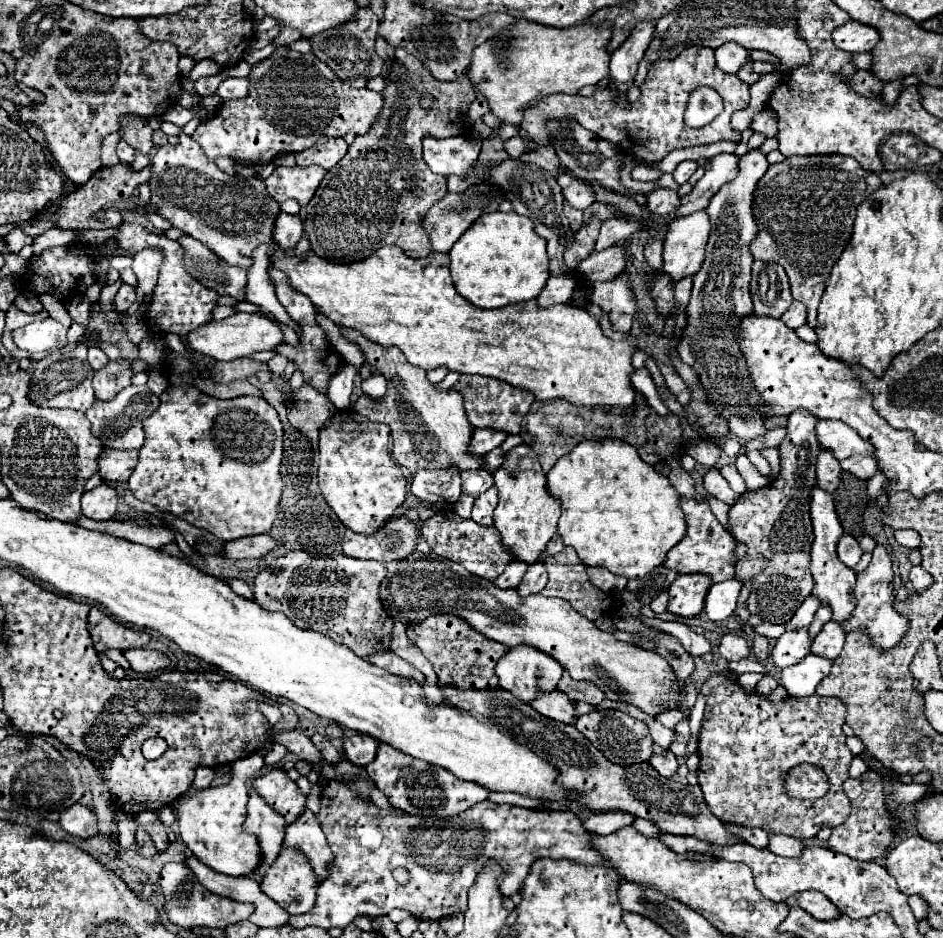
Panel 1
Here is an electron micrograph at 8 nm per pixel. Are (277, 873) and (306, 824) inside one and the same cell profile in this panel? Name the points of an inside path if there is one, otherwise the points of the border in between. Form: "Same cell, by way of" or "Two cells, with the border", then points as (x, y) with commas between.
Two cells, with the border (282, 848), (300, 851), (300, 854), (303, 854), (304, 858), (307, 858), (308, 864), (312, 867), (312, 872), (316, 875), (316, 882), (318, 882)

